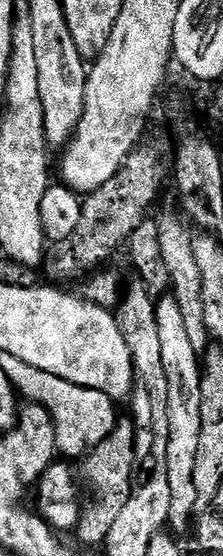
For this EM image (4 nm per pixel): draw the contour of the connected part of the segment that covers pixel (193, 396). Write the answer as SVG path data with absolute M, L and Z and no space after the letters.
M165 295L156 301L156 322L158 336L162 343L162 368L166 370L166 415L170 419L170 443L166 443L166 469L169 472L170 515L169 528L181 535L187 531L194 511L197 508L197 491L194 486L194 462L198 457L198 435L202 435L202 359L194 351L194 343L190 343L190 335L186 331L186 323L182 320L182 307L175 296Z

